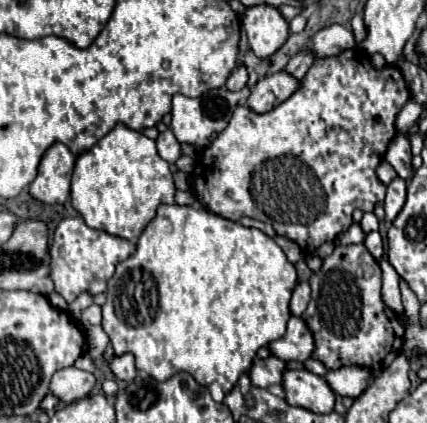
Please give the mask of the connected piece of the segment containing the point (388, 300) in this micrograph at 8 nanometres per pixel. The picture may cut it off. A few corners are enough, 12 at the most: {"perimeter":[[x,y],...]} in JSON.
{"perimeter":[[380,259],[382,299],[392,311],[404,311],[398,273]]}

